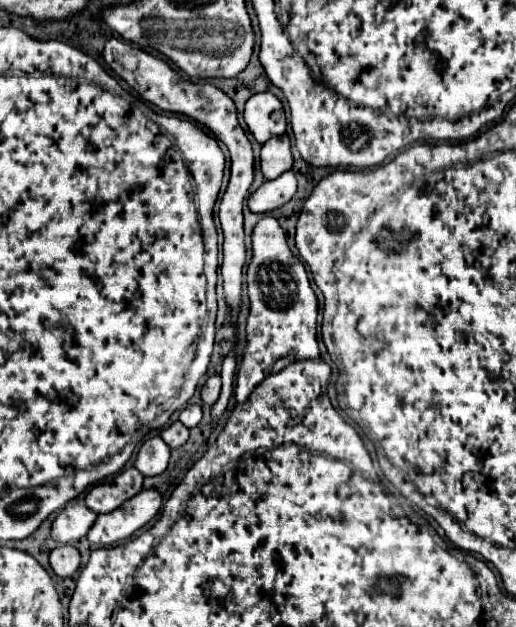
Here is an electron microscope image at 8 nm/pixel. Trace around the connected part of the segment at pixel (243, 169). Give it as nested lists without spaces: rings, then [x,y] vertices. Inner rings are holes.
[[[108,40],[104,46],[104,62],[122,78],[128,82],[130,88],[134,88],[144,100],[156,104],[160,110],[166,112],[174,112],[174,114],[184,114],[200,124],[204,124],[206,128],[210,128],[218,140],[222,140],[228,150],[230,150],[230,158],[232,158],[232,174],[230,174],[230,184],[224,192],[224,198],[220,202],[220,224],[222,224],[222,232],[224,232],[224,262],[222,262],[222,280],[224,280],[224,298],[226,304],[230,308],[230,316],[234,318],[234,328],[236,328],[236,318],[240,314],[240,306],[242,306],[242,268],[246,262],[246,244],[244,244],[244,216],[242,216],[242,206],[244,206],[244,198],[248,194],[248,188],[254,180],[254,154],[252,154],[252,146],[250,140],[246,138],[242,126],[238,124],[236,118],[236,106],[234,102],[216,86],[212,84],[190,84],[190,82],[182,82],[180,76],[160,58],[146,54],[142,50],[134,50],[128,42],[122,40]],[[124,56],[134,56],[136,58],[136,68],[134,70],[126,70],[124,66]]]

